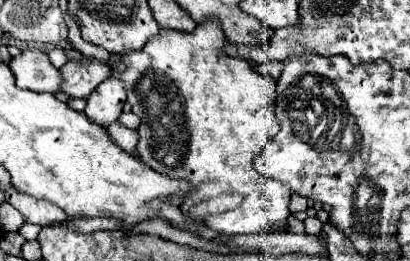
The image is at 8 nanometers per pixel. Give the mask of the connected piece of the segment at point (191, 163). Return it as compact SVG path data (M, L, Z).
M209 17L191 33L161 29L161 33L151 37L143 49L117 55L125 65L123 71L115 69L111 63L107 65L111 67L111 77L117 77L125 83L127 103L141 119L141 125L137 127L137 153L141 161L167 177L187 179L195 185L195 191L187 199L185 207L195 205L207 197L233 191L243 197L241 205L217 217L209 217L205 221L209 229L221 233L261 233L267 225L283 229L287 227L291 189L287 189L287 185L281 181L259 175L253 167L257 153L279 131L279 121L275 117L275 81L261 75L253 61L223 53L223 45L227 43L229 41L219 21Z

